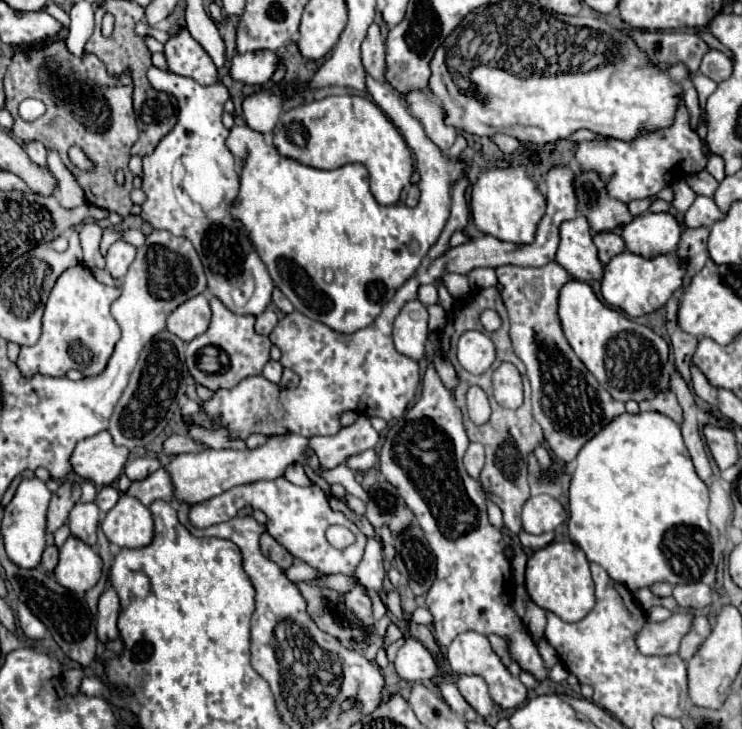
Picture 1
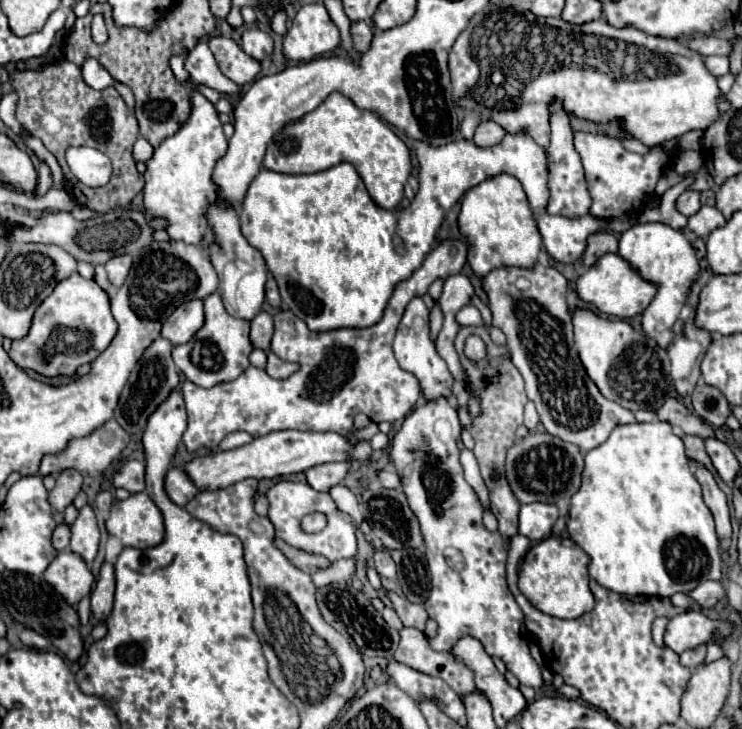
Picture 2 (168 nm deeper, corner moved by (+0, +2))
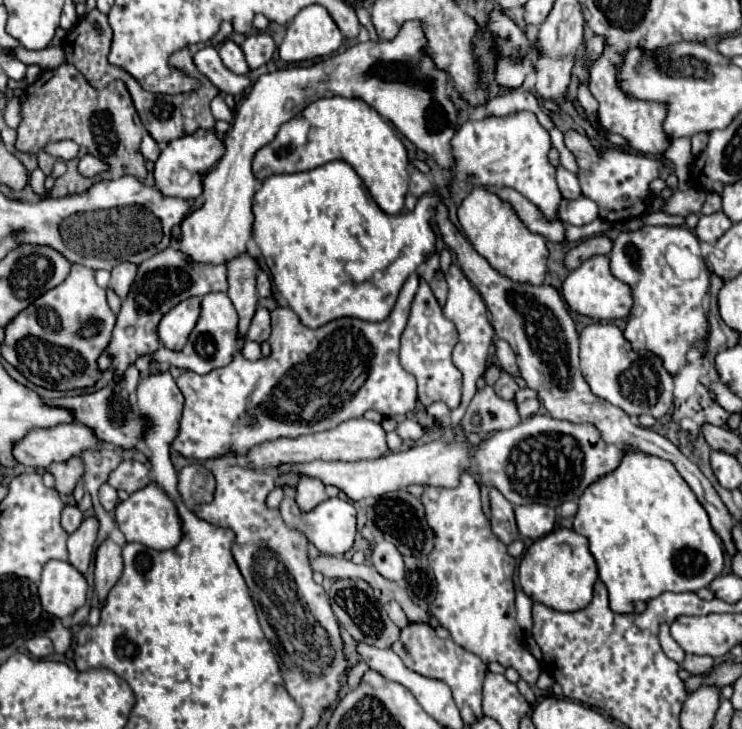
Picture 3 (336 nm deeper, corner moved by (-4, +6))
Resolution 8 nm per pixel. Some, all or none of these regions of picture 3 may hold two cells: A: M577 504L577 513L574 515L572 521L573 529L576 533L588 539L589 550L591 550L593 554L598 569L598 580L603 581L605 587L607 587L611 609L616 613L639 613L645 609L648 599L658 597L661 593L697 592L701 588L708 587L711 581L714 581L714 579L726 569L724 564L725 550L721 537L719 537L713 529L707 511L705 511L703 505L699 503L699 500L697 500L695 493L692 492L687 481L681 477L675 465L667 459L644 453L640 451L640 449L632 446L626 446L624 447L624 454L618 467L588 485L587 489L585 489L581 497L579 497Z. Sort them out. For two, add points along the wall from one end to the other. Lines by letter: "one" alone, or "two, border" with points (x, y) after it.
A: one

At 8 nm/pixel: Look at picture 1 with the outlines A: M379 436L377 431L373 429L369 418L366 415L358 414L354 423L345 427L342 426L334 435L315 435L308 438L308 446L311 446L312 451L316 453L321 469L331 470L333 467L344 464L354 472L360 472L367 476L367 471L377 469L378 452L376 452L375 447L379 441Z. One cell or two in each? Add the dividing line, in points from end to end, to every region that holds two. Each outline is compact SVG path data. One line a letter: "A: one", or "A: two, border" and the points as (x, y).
A: two, border (374, 450), (369, 448), (352, 454), (344, 463)

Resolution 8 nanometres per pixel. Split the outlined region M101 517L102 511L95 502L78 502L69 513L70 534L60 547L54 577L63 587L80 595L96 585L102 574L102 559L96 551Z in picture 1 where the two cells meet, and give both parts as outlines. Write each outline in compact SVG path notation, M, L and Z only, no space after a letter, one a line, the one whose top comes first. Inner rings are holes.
M78 502L69 513L67 524L70 534L96 548L101 517L102 511L95 502Z
M69 534L60 547L54 577L69 591L83 595L99 581L102 559L96 548Z

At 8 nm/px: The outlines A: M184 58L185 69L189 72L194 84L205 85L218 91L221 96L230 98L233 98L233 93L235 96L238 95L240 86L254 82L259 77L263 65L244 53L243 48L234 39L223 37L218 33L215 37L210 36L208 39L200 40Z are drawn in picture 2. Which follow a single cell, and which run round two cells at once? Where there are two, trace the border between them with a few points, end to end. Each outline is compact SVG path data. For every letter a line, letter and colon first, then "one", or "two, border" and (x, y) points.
A: two, border (207, 39), (208, 49), (214, 57), (216, 65), (239, 86)

